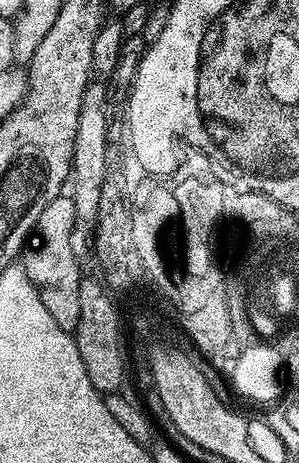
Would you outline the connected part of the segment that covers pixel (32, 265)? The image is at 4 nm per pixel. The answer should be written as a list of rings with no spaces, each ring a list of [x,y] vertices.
[[[61,195],[46,203],[46,211],[38,215],[35,229],[28,234],[27,242],[22,250],[22,264],[29,279],[35,282],[40,290],[42,303],[46,303],[46,311],[54,318],[54,323],[62,327],[62,331],[75,334],[80,322],[78,309],[78,291],[82,270],[78,262],[78,254],[70,247],[70,235],[74,231],[74,203],[71,196]]]

